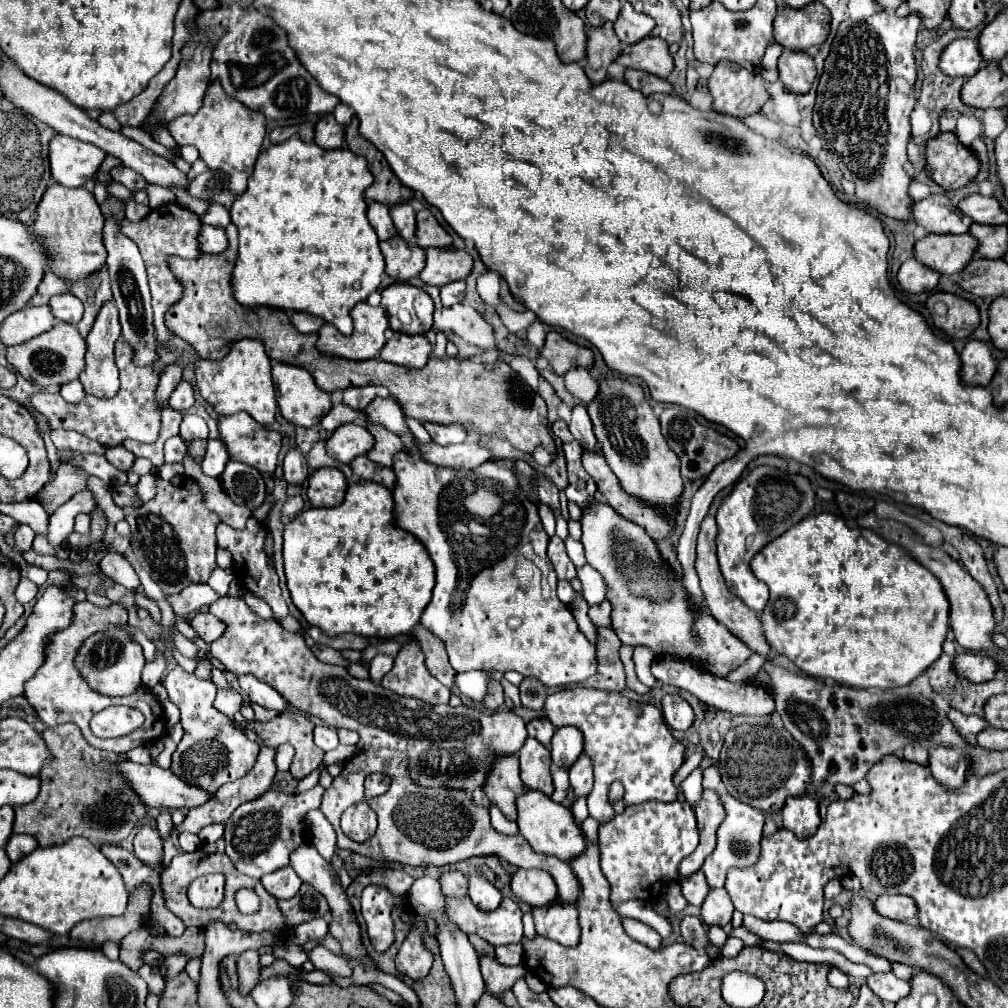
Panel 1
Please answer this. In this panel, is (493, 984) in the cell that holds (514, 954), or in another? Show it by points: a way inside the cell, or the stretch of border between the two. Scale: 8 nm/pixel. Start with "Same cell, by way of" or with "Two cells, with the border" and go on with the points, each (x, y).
Two cells, with the border (495, 957), (502, 965), (516, 966), (523, 964)

